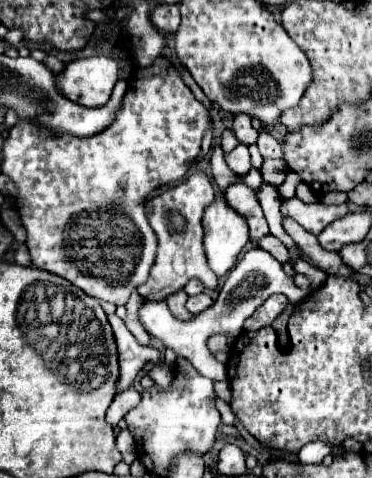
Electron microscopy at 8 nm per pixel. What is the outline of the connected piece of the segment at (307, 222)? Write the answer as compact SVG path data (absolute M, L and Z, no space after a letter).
M297 196L291 200L285 200L281 206L283 216L297 220L311 234L319 234L325 226L347 216L349 212L351 212L351 208L347 204L341 204L341 206L327 206L323 202L305 204Z

